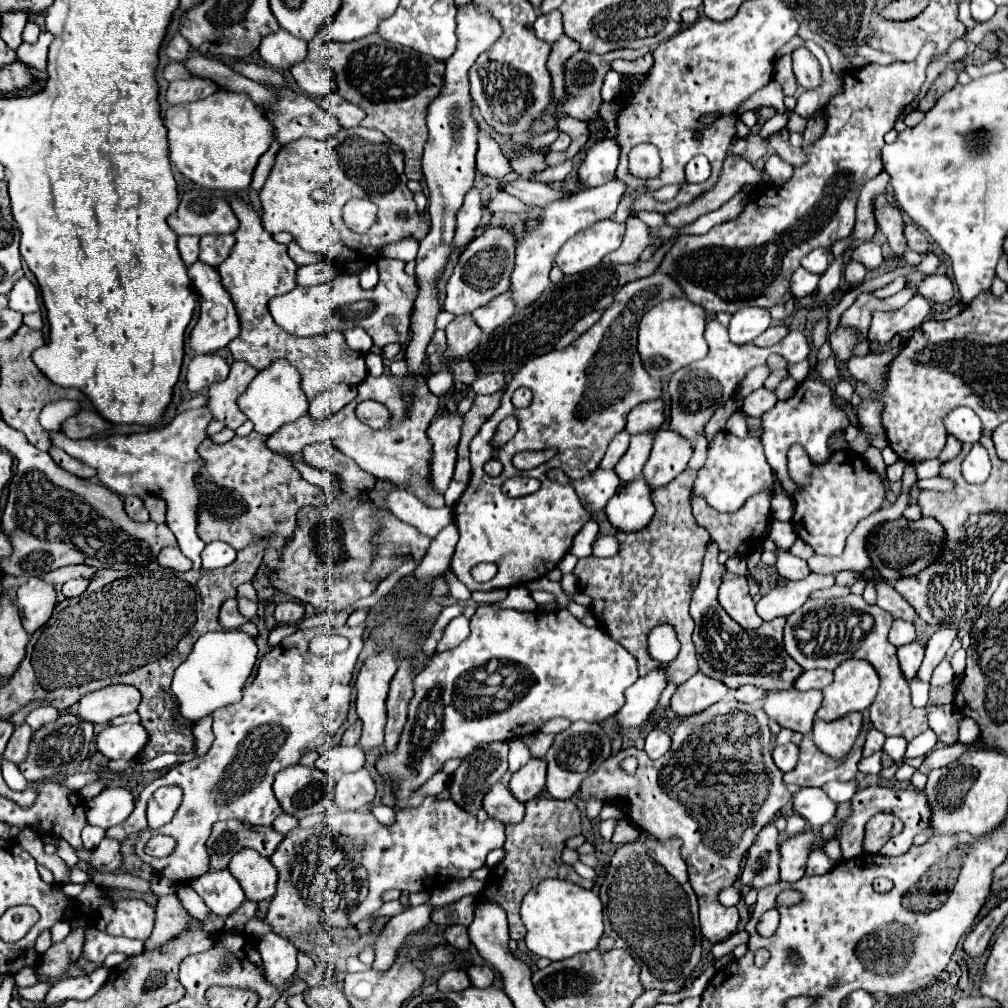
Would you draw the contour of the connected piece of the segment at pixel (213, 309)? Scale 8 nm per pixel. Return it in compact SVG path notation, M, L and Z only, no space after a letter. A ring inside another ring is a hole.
M196 261L194 265L188 267L188 277L192 281L192 287L198 295L198 305L200 305L200 317L196 327L190 333L190 349L194 355L206 355L206 353L216 353L218 349L226 347L238 333L240 333L240 321L236 317L234 305L230 295L224 291L220 283L220 275L214 267L208 267L206 263Z

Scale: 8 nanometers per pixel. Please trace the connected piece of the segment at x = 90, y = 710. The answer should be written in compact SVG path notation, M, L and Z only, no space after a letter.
M108 685L104 689L84 695L78 703L82 719L98 725L110 723L118 715L136 711L140 703L140 691L132 685Z

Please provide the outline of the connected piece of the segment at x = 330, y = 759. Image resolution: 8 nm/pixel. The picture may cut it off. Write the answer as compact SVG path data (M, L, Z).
M332 747L322 751L322 755L316 761L316 769L324 771L326 775L332 775L336 781L344 773L354 773L364 767L364 753L360 753L360 747Z

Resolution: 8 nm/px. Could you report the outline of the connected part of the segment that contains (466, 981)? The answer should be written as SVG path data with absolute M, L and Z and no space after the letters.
M452 969L446 971L440 979L438 979L438 989L440 991L464 991L470 985L470 977L464 969Z

